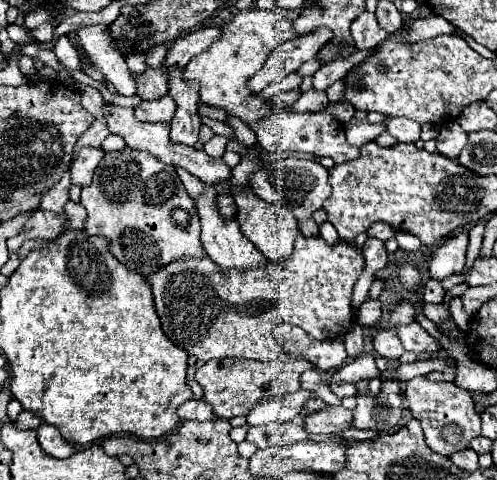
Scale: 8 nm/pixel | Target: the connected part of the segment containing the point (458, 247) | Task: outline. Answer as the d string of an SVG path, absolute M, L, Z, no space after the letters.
M455 231L451 237L447 237L445 243L439 245L429 259L429 275L435 279L445 279L449 275L461 273L465 267L467 243L467 231Z

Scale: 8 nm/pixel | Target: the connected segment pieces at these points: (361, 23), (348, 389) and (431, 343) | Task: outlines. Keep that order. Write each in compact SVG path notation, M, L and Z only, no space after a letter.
M363 11L353 23L351 23L351 37L355 31L355 47L359 50L370 50L377 47L385 39L385 29L379 27L373 13Z
M331 383L329 387L339 397L353 397L357 393L357 387L353 383Z
M417 321L405 327L397 327L397 331L403 347L417 355L435 355L443 349L443 345L437 339L433 339Z

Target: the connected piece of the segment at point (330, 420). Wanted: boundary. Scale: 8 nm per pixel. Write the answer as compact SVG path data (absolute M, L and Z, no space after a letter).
M323 407L307 415L303 427L307 433L339 433L351 427L351 411L345 407Z

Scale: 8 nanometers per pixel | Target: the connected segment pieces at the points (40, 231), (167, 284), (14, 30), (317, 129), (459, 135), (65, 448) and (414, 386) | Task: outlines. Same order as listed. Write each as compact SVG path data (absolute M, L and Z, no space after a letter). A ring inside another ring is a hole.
M37 209L25 223L23 231L11 239L7 239L9 251L17 251L25 239L57 239L59 233L65 231L67 227L67 215L55 215L51 211L41 211Z
M321 235L295 239L295 247L289 259L285 261L267 261L265 267L251 267L245 271L221 269L211 257L181 257L175 263L169 263L147 277L153 285L155 307L159 319L163 323L165 335L189 355L199 361L223 359L223 357L243 357L255 361L271 361L281 353L276 346L271 329L277 323L287 323L287 319L311 319L311 337L319 341L331 341L339 335L351 331L351 297L353 285L363 271L363 255L361 251L347 241L339 241L337 245L327 245Z
M16 24L8 25L7 32L9 33L9 38L17 45L28 45L35 43L35 39L33 37L30 39L26 30Z
M259 9L241 11L221 27L219 39L207 51L189 61L189 65L183 69L183 79L199 81L201 101L245 121L245 125L255 131L261 147L269 153L311 153L317 157L331 157L335 163L357 159L359 147L347 143L345 127L337 123L329 111L295 113L289 105L265 105L267 99L257 97L257 93L249 89L247 81L263 67L271 51L293 37L297 37L293 21L281 17L279 13ZM289 111L291 115L287 115Z
M451 121L451 123L443 125L443 129L435 141L437 141L437 153L441 153L447 159L457 159L459 151L467 143L467 133L459 127L457 121Z
M41 423L39 429L37 429L37 439L39 439L43 451L49 453L49 455L55 457L55 459L67 459L69 455L75 455L75 453L77 453L77 447L71 445L71 443L67 443L67 441L61 437L59 429L53 427L53 425Z
M415 377L415 379L411 379L411 381L405 385L405 401L407 401L407 405L409 405L411 415L421 423L421 427L423 427L423 431L425 431L425 441L427 441L427 445L429 445L435 453L451 455L451 453L455 453L455 451L461 451L463 447L469 447L471 439L473 439L475 435L481 435L481 431L479 431L479 427L481 427L481 417L475 413L471 393L465 391L465 389L459 389L455 383L433 383L433 381L429 381L427 377Z

